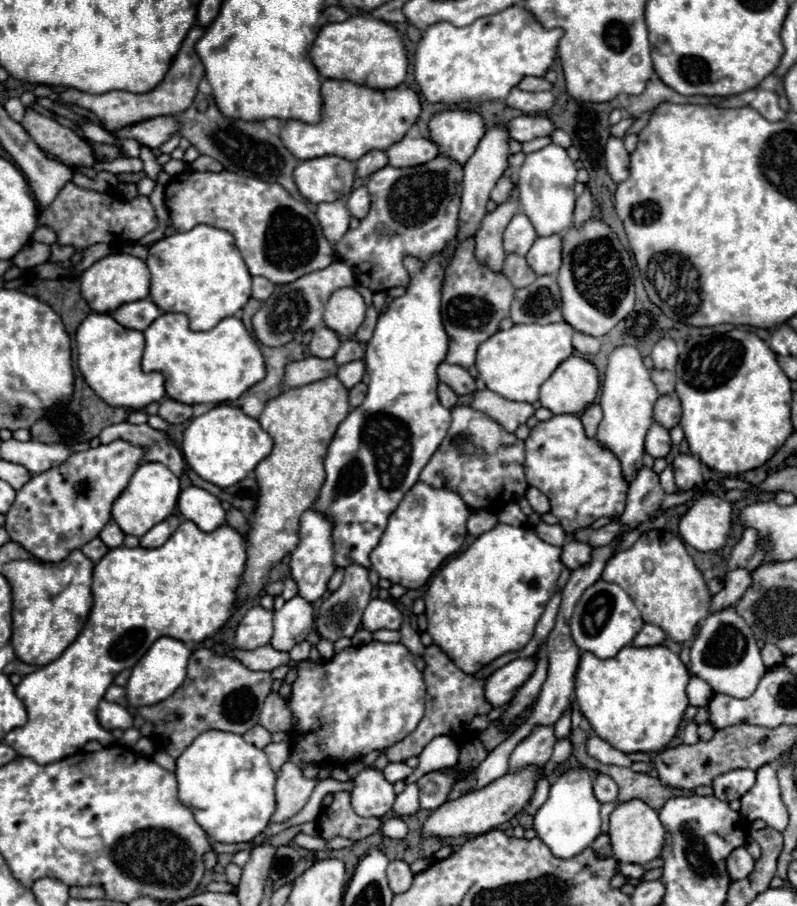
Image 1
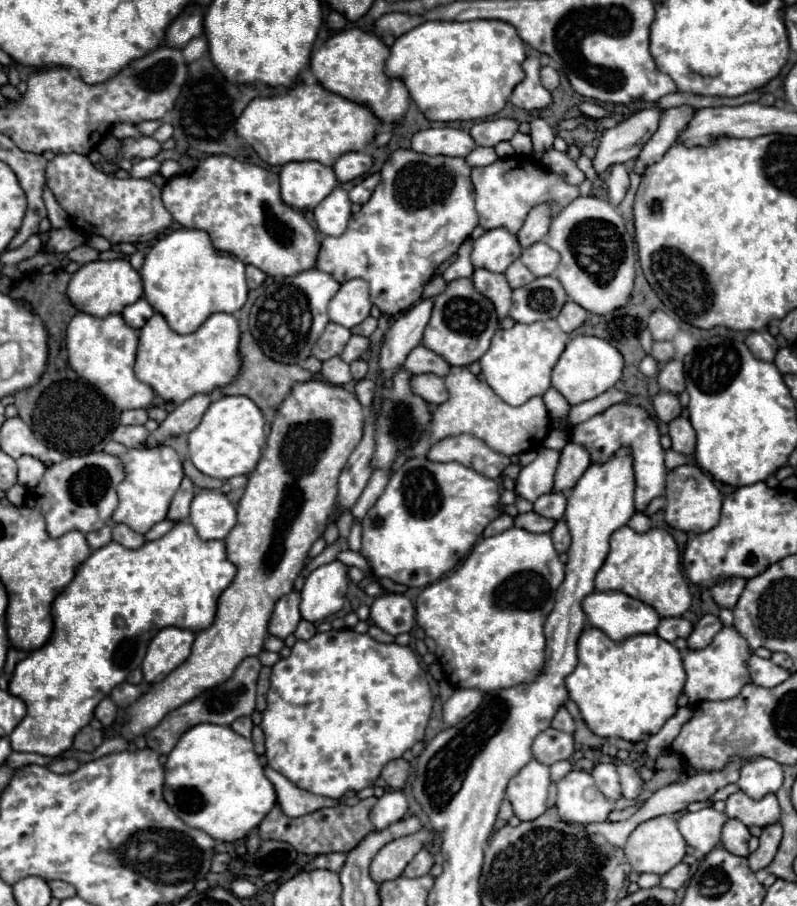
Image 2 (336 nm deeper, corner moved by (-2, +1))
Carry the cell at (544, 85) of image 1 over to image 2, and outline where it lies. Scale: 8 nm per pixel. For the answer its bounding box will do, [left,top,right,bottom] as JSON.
[540,67,560,91]

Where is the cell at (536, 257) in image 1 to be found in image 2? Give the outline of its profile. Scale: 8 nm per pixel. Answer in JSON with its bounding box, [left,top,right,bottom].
[520,241,560,277]

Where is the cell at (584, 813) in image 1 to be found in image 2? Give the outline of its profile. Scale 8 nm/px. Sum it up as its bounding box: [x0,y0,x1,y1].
[556,771,612,823]

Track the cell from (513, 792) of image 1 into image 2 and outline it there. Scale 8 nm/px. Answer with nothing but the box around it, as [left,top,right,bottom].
[370,827,434,883]

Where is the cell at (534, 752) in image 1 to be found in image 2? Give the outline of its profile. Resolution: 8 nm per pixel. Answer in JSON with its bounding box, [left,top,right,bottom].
[506,759,550,821]

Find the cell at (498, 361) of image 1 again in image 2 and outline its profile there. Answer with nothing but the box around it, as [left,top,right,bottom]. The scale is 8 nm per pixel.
[480,319,568,405]

